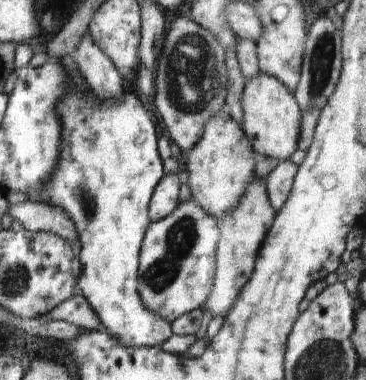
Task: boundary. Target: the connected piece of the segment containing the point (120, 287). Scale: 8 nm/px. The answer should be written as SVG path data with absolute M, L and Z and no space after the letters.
M62 56L60 62L71 78L68 92L60 102L56 102L56 116L60 119L60 158L44 188L30 192L27 197L32 202L62 208L70 215L81 246L79 259L82 268L77 278L77 291L88 300L108 334L122 346L158 347L173 335L171 323L144 306L137 285L140 248L151 223L149 204L156 185L164 176L156 128L134 94L124 92L118 100L100 100L87 86L74 57Z

